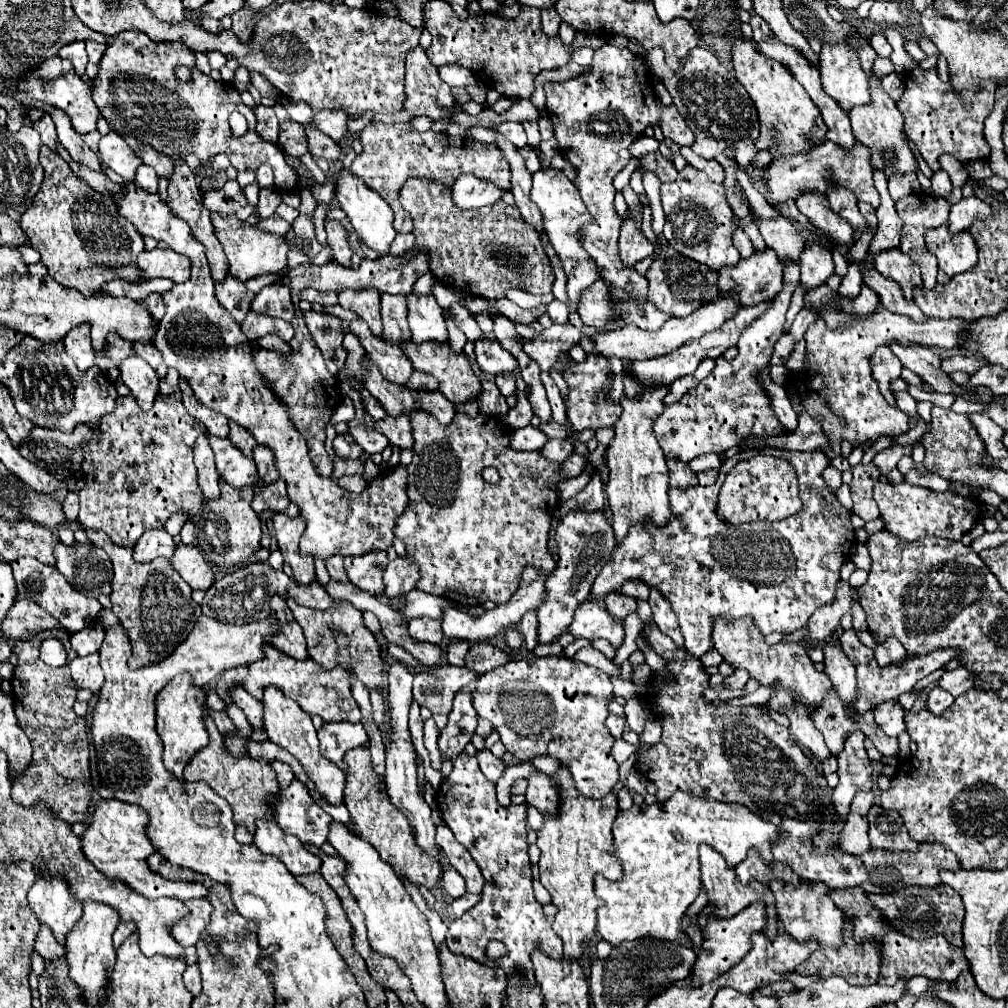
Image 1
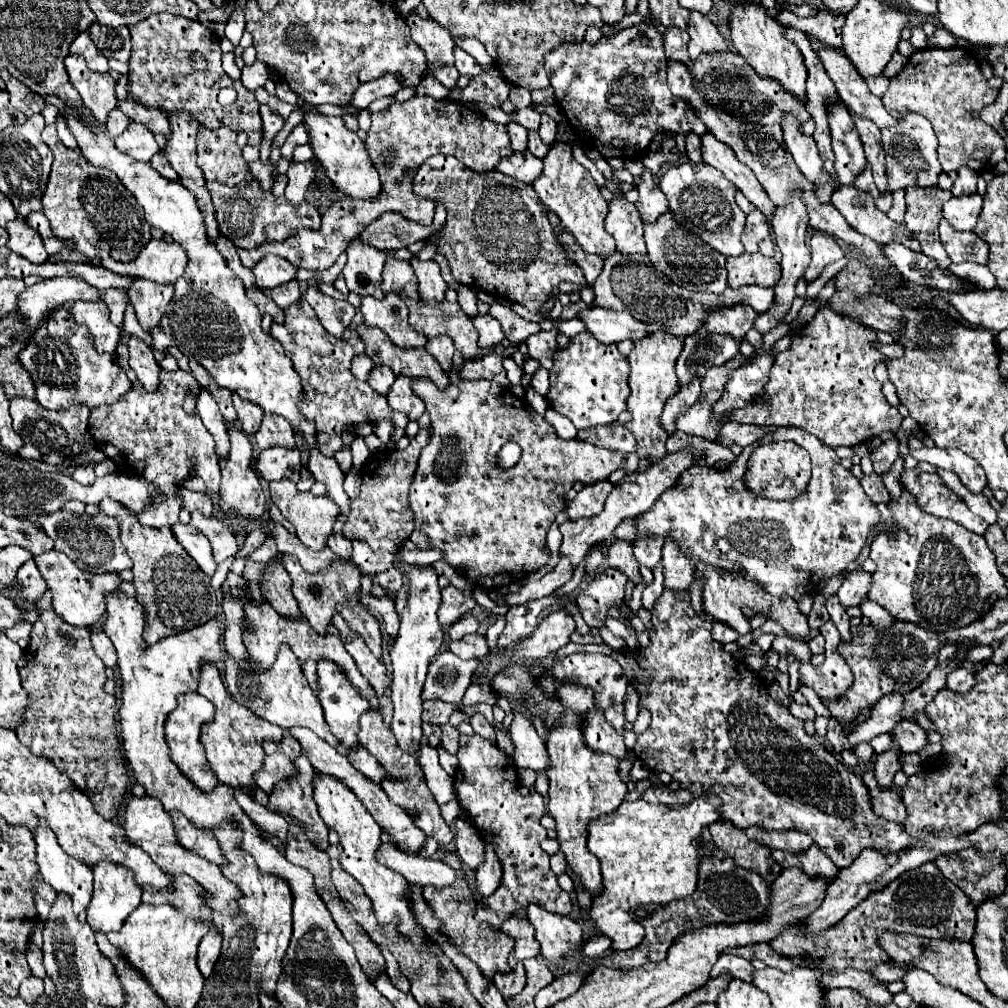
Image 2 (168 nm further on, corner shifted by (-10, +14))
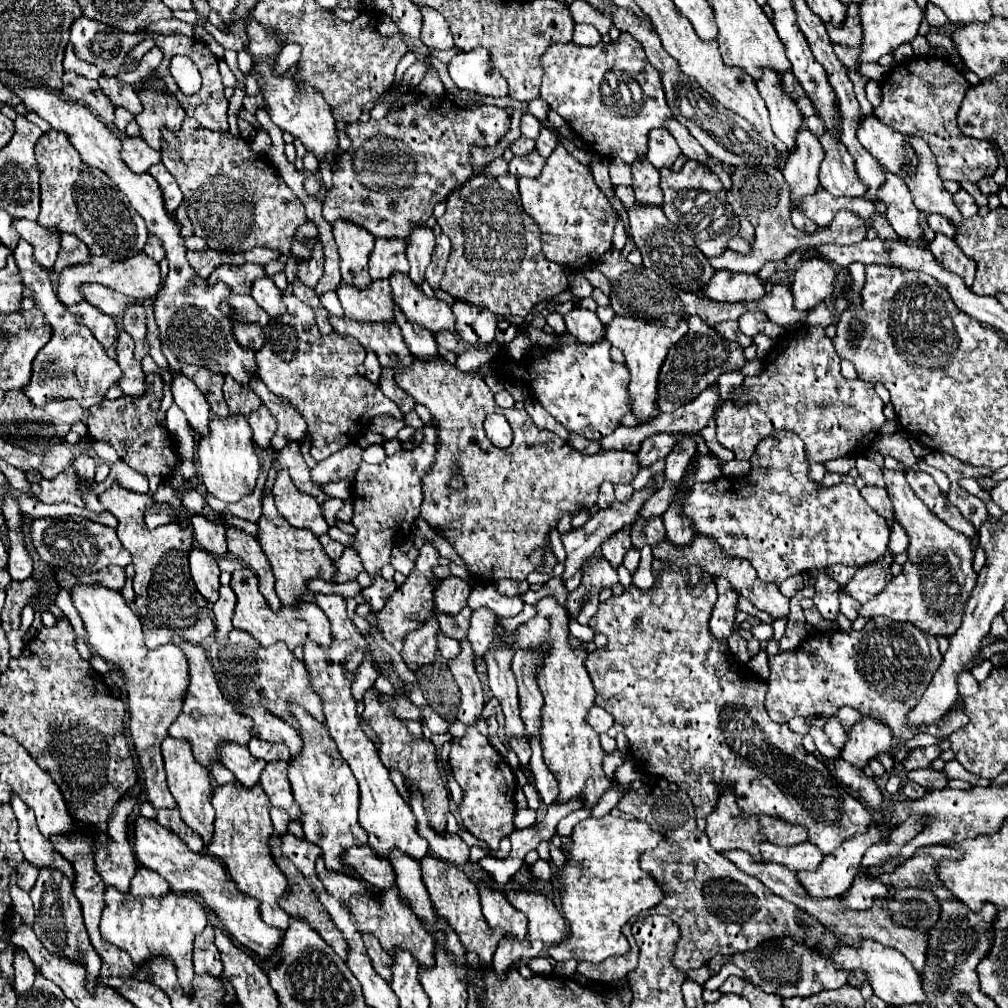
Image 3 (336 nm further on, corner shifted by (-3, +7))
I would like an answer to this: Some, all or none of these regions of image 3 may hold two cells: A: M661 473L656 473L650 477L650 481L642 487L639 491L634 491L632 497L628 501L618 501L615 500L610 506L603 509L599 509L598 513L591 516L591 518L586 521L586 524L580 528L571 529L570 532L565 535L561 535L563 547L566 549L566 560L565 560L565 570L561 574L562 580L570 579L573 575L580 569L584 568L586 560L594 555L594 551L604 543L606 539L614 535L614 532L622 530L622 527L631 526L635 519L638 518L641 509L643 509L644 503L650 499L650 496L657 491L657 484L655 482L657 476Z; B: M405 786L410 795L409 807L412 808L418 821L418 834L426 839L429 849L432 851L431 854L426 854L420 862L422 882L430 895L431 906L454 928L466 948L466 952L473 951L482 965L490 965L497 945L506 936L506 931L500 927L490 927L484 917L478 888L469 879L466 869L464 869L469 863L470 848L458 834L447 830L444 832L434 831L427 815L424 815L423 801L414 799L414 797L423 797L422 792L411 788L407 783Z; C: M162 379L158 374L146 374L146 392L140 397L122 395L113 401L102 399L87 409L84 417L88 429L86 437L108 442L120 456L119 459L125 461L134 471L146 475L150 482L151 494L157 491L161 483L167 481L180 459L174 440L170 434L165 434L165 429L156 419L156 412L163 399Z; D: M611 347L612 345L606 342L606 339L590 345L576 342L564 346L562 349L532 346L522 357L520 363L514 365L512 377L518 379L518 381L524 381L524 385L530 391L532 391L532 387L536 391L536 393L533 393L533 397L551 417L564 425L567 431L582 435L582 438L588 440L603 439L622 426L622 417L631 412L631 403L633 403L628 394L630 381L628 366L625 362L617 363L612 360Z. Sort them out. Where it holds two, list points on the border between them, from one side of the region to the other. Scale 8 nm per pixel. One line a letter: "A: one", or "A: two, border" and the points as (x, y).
A: one
B: two, border (432, 853), (435, 853), (443, 860), (463, 867)
C: one
D: one

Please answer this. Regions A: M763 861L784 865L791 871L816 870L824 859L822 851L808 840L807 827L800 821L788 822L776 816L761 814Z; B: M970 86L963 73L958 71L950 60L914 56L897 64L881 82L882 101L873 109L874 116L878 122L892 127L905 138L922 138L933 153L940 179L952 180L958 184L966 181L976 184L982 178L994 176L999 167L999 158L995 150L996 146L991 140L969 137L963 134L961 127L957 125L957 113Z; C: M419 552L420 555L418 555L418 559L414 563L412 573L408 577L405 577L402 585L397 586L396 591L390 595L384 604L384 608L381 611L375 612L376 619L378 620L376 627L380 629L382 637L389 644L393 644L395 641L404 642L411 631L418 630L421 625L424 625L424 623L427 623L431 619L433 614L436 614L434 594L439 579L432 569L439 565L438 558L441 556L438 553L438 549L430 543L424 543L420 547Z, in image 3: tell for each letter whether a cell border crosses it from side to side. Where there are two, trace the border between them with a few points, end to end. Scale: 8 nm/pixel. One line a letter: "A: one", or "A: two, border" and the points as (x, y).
A: two, border (764, 839), (782, 846), (791, 846), (806, 841)
B: one
C: one

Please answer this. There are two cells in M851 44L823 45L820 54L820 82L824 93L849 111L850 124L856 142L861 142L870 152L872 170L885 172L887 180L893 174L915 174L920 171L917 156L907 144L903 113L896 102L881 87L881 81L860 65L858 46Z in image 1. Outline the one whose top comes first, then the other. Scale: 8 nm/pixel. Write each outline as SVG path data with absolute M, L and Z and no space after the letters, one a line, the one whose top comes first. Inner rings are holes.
M828 44L823 45L820 54L820 82L824 93L837 101L843 110L851 111L862 105L871 103L870 78L872 72L865 71L860 65L858 46L851 44Z
M873 74L870 78L871 103L862 105L849 111L850 124L856 142L861 142L870 152L870 163L872 170L885 172L887 180L893 174L915 174L920 171L917 156L907 144L904 129L903 113L899 111L896 102L881 87L881 81Z

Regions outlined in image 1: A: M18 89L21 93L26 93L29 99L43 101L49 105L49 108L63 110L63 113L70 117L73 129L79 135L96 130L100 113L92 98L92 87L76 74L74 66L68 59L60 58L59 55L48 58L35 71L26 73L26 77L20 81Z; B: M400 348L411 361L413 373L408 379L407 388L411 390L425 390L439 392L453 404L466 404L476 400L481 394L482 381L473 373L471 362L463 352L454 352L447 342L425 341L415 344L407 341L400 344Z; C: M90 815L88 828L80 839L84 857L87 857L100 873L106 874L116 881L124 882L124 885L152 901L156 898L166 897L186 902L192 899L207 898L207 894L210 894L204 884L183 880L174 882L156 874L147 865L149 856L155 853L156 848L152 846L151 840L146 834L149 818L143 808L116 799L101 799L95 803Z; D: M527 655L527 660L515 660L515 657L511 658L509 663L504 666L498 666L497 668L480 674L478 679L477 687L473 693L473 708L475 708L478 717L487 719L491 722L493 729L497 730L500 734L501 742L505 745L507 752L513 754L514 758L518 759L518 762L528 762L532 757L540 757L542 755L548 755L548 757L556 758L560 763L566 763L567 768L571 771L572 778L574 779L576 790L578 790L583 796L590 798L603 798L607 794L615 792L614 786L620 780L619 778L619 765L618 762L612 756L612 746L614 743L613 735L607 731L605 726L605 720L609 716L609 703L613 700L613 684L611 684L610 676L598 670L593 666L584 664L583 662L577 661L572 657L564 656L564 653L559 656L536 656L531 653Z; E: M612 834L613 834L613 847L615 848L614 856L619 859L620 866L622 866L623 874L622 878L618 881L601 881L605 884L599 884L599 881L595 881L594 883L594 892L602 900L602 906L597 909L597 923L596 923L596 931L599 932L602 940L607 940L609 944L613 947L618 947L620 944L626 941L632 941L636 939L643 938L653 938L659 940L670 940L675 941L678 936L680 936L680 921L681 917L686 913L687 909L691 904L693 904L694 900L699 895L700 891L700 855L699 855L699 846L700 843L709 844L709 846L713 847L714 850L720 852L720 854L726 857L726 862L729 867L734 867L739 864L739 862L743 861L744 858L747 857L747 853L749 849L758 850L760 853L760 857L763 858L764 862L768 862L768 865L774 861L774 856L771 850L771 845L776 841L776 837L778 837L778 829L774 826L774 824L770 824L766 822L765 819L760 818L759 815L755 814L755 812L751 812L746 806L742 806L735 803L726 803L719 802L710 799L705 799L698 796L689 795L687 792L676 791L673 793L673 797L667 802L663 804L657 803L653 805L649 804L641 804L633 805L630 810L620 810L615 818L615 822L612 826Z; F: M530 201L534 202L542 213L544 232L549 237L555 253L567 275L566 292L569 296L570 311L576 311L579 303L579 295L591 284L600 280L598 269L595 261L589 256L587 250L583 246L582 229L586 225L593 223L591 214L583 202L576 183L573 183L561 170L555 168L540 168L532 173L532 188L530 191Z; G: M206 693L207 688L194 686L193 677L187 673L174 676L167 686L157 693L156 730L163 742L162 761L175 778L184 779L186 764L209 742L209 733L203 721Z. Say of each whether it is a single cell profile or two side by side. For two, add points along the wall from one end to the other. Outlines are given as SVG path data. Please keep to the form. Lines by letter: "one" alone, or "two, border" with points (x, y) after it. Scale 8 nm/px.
A: one
B: two, border (414, 369), (428, 372), (438, 382), (439, 388)
C: one
D: one
E: one
F: one
G: one

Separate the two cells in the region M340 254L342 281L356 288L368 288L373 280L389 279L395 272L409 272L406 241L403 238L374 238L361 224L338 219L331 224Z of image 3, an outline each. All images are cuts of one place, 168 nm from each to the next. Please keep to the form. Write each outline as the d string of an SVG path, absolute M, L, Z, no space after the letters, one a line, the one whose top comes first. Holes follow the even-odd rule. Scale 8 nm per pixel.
M338 219L331 224L340 254L342 281L356 288L368 288L373 281L369 274L369 255L375 238L361 224Z
M375 238L369 255L369 274L372 280L389 279L395 272L409 272L406 258L406 241L403 238Z

